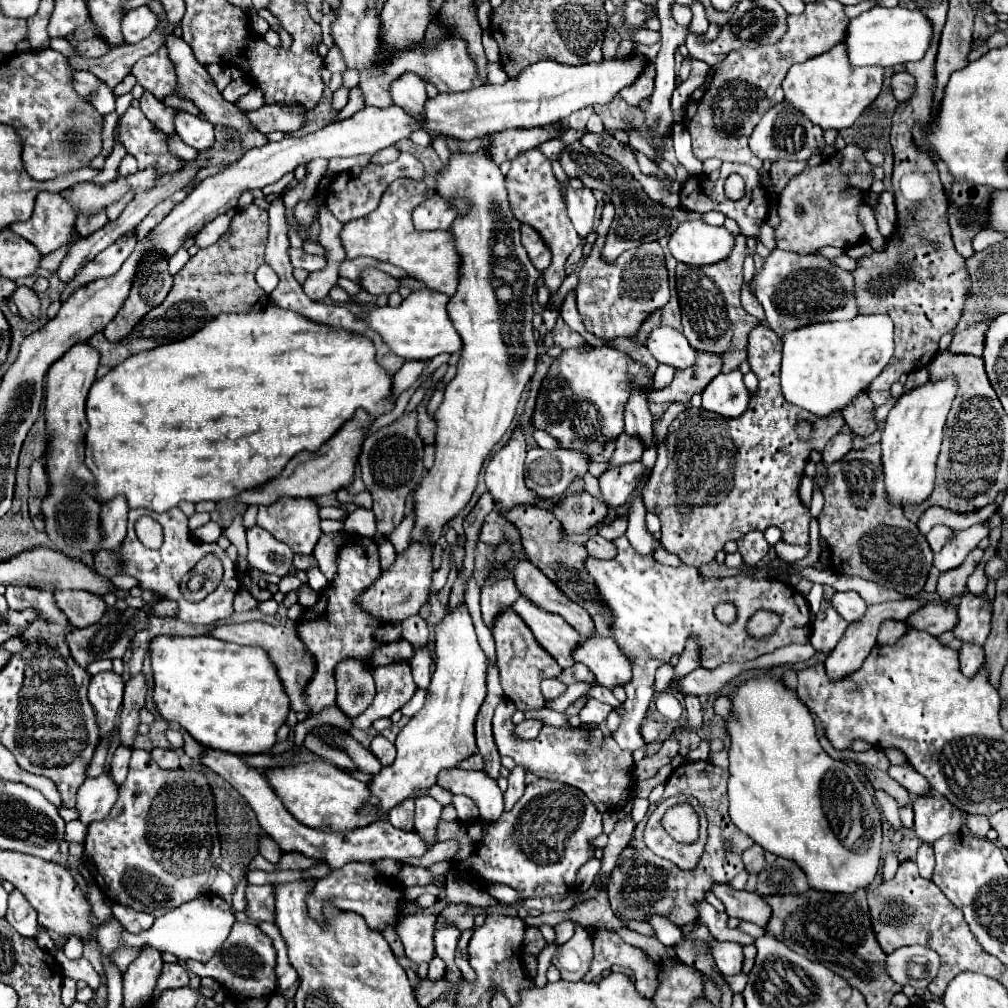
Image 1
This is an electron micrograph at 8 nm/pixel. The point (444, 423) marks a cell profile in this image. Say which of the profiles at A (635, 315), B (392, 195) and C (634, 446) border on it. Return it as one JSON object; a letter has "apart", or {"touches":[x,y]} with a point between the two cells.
{"A":"apart","B":{"touches":[459,261]},"C":"apart"}

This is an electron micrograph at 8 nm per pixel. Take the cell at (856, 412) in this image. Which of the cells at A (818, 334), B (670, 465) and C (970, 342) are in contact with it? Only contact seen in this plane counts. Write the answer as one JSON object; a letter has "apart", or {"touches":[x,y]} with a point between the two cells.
{"A":{"touches":[853,400]},"B":{"touches":[844,420]},"C":"apart"}

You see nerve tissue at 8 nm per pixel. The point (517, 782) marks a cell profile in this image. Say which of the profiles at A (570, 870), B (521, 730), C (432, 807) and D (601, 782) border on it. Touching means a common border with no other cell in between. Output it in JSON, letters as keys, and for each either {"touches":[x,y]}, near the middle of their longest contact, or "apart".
{"A":{"touches":[516,801]},"B":"apart","C":"apart","D":{"touches":[522,767]}}

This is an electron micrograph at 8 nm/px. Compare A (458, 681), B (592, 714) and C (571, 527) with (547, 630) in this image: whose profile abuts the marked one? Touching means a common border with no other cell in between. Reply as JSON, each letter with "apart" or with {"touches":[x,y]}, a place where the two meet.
{"A":"apart","B":"apart","C":"apart"}

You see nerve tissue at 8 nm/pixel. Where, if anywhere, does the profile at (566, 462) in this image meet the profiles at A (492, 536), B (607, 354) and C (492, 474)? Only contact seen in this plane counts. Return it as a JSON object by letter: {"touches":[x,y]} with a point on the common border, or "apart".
{"A":"apart","B":{"touches":[575,450]},"C":{"touches":[524,479]}}

